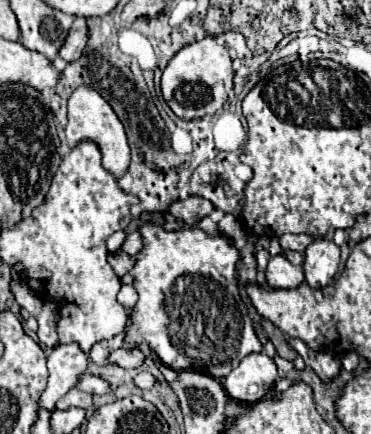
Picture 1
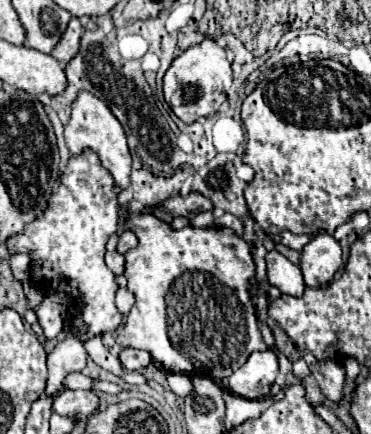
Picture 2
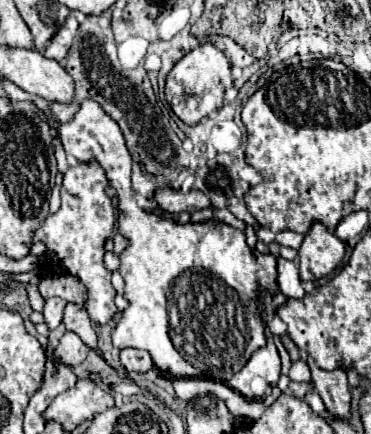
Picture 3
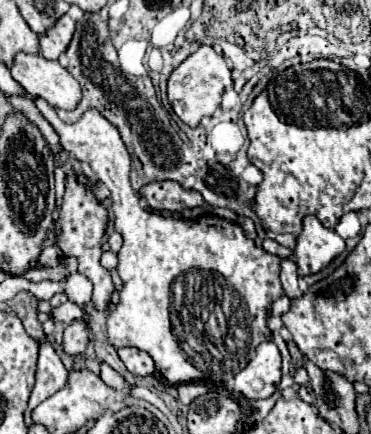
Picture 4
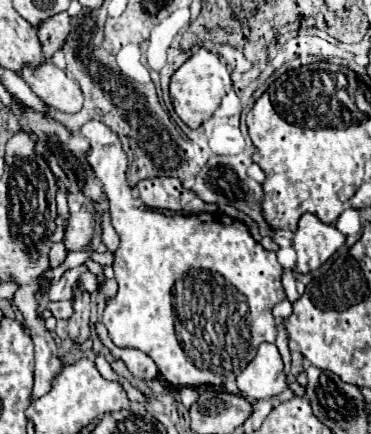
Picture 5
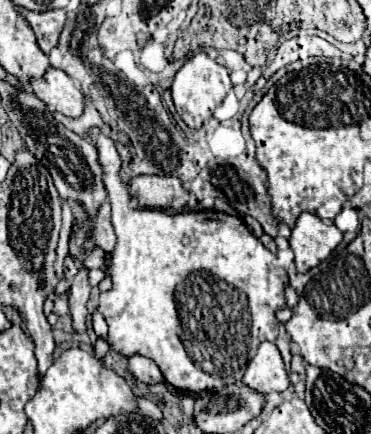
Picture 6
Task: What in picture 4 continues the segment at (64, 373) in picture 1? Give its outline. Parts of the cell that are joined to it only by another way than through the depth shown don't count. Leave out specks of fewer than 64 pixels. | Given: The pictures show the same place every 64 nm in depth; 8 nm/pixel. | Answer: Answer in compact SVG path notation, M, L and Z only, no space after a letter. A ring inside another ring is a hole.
M74 320L64 330L64 350L72 356L84 354L86 344L90 342L90 330L84 320Z

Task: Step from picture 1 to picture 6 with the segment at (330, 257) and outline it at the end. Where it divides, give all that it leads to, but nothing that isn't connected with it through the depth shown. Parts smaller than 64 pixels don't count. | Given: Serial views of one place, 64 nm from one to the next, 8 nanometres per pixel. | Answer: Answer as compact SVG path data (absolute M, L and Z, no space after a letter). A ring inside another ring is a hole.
M302 212L288 238L294 250L298 272L308 272L318 266L342 242L342 232L328 220L320 220L310 212Z

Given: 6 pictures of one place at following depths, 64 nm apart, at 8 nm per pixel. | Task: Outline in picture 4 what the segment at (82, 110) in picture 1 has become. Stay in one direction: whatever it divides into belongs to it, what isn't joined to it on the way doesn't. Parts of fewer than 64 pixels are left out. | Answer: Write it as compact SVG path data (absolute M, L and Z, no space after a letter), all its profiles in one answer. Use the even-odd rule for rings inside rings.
M34 96L32 102L58 132L64 148L78 160L88 162L92 172L96 172L96 176L110 188L114 228L124 238L116 266L116 272L122 278L120 300L110 308L106 320L110 344L114 348L134 346L148 352L156 362L156 370L168 380L168 384L178 386L184 382L208 382L214 386L226 386L234 380L236 372L250 362L254 348L264 340L272 340L272 332L268 328L270 306L284 294L278 278L280 258L268 254L246 238L240 224L216 214L186 220L172 216L164 218L162 214L140 208L136 192L130 186L130 154L118 130L104 116L96 110L88 110L76 124L64 124L44 98Z

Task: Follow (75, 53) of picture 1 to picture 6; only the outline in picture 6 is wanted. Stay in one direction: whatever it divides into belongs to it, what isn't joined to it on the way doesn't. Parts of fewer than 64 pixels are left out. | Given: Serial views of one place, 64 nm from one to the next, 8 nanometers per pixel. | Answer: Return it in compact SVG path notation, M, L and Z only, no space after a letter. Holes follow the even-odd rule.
M14 6L14 8L30 24L40 50L44 54L48 54L58 44L58 36L60 36L60 32L64 28L64 22L66 22L66 12L64 10L32 12L32 10L26 10L26 8L20 8L20 6Z

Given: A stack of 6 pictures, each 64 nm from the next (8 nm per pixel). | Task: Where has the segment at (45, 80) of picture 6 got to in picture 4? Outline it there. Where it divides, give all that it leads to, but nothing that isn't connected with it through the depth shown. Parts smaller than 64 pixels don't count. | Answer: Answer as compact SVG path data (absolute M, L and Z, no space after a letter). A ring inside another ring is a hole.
M16 54L14 66L10 68L12 78L28 92L34 96L44 98L50 106L54 108L62 108L62 110L74 110L78 106L78 102L82 100L82 90L80 84L76 82L76 78L64 70L56 60L46 60L40 54Z

